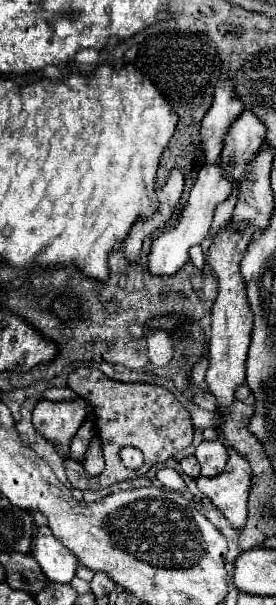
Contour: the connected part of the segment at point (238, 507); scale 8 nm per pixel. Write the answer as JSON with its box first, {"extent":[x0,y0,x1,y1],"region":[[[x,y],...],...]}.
{"extent":[197,449,251,529],"region":[[[229,449],[229,461],[217,477],[197,477],[197,489],[225,515],[233,529],[243,529],[247,521],[247,495],[251,469],[247,459],[241,459],[235,449]]]}

